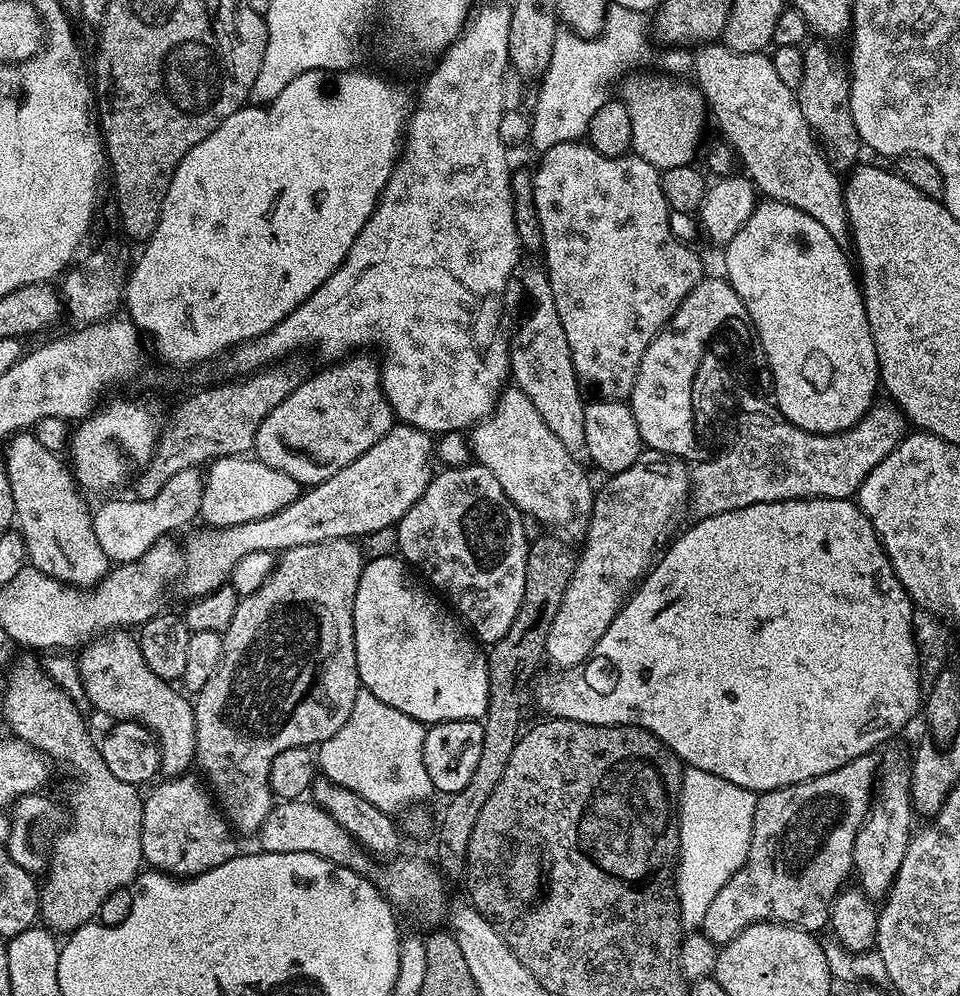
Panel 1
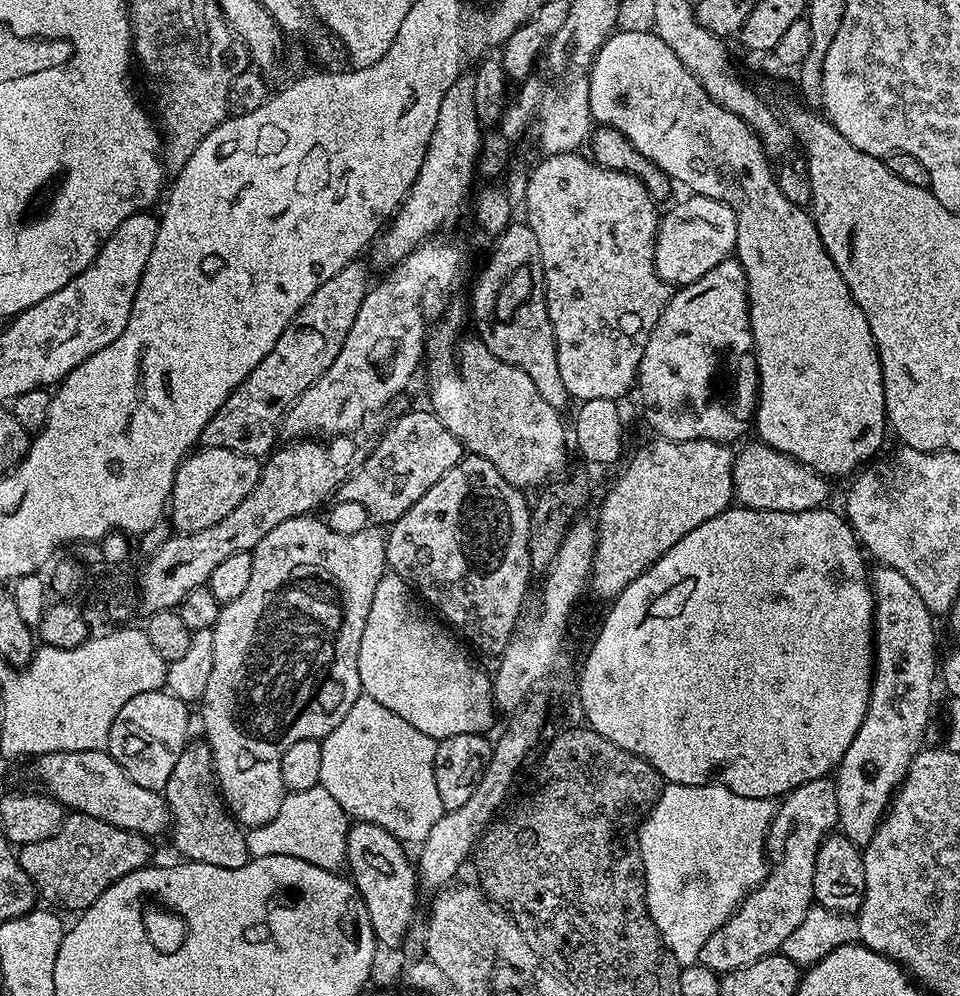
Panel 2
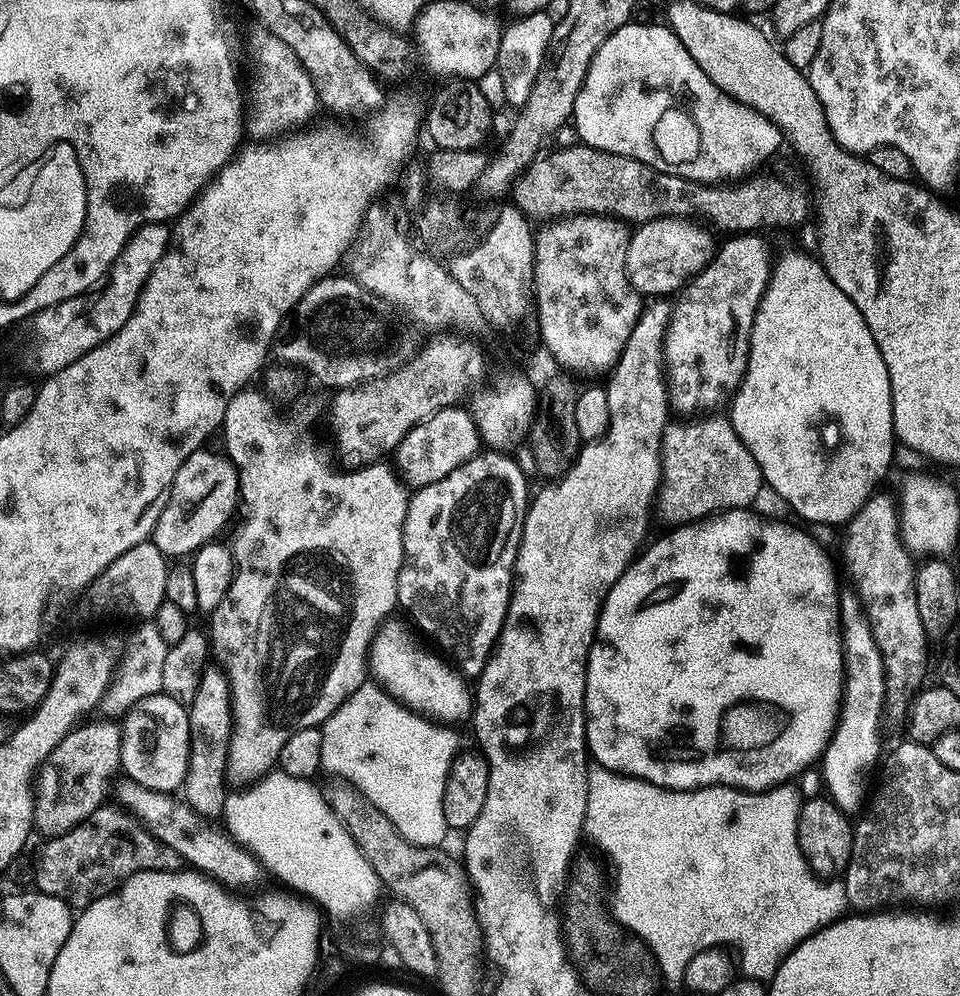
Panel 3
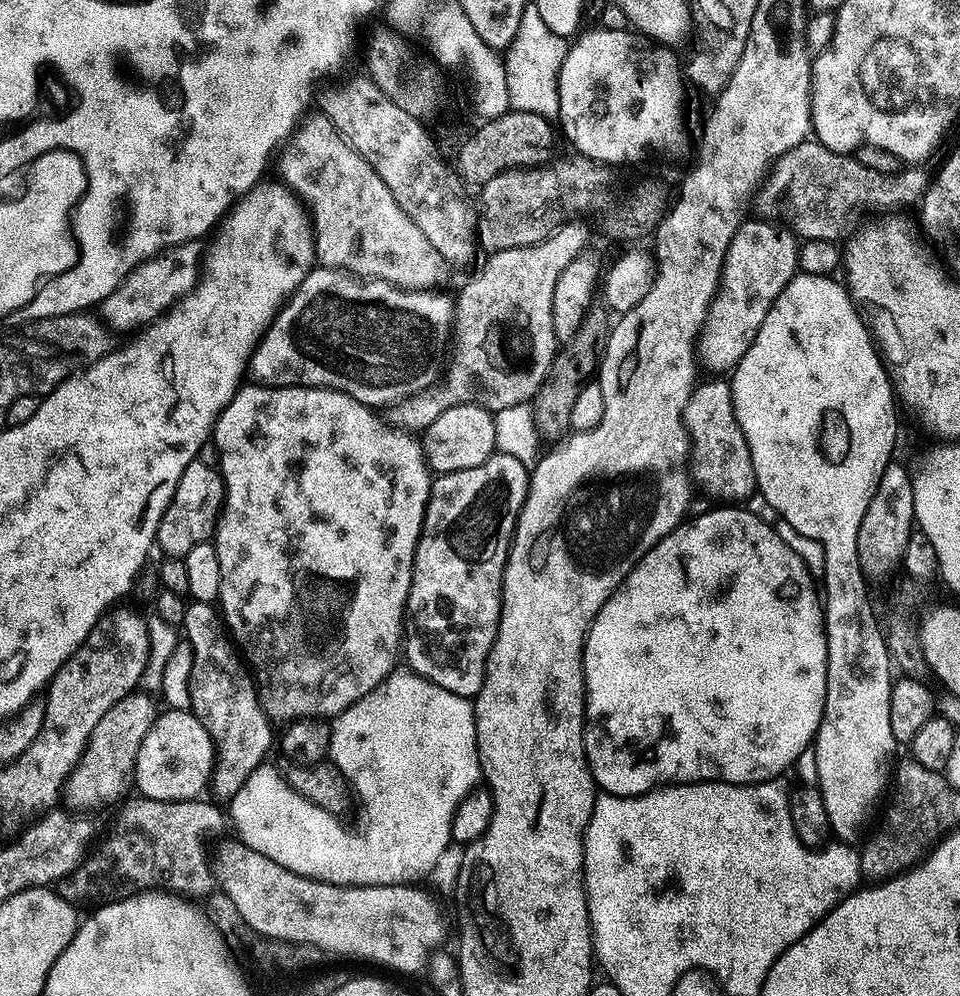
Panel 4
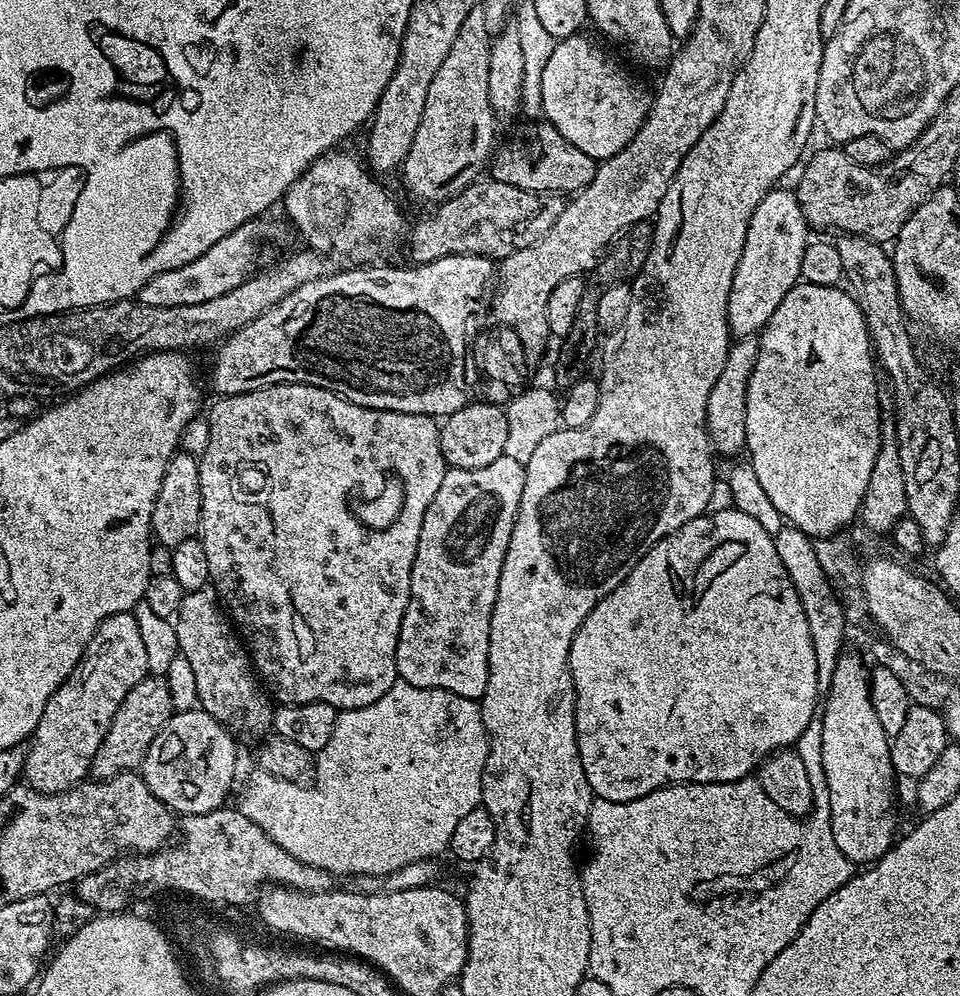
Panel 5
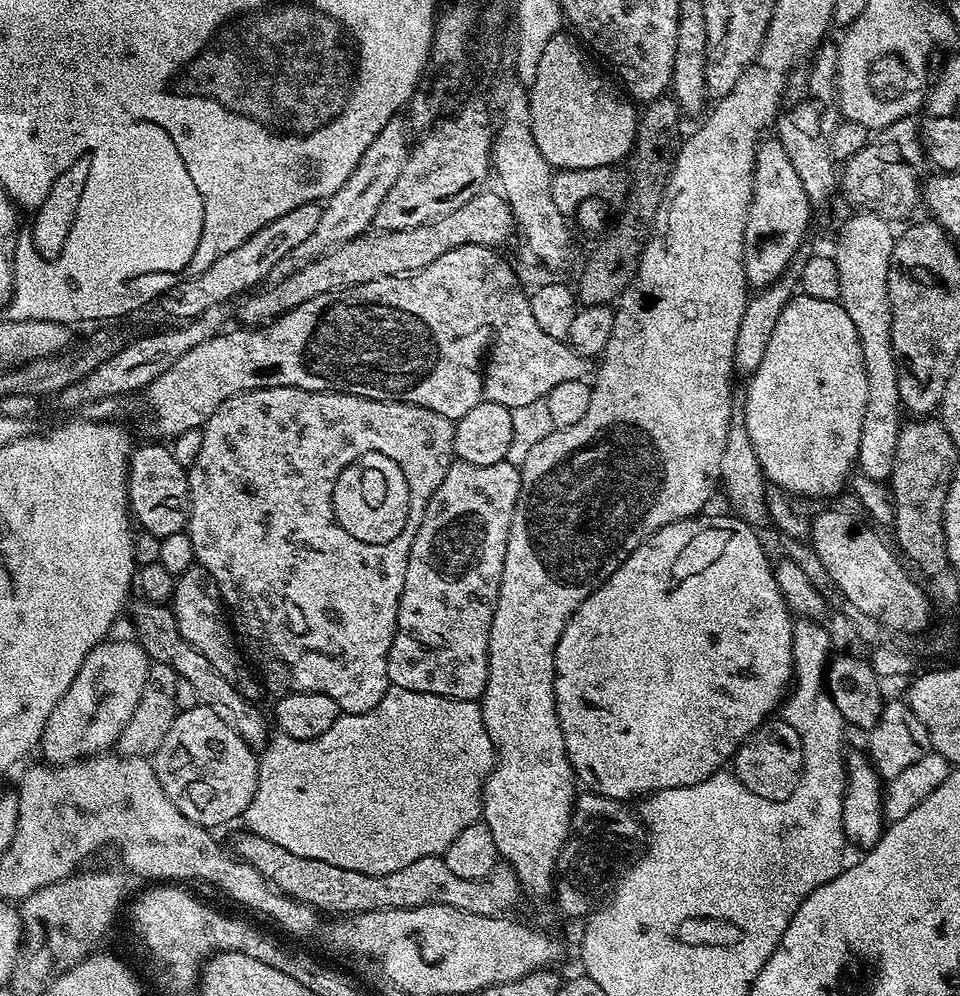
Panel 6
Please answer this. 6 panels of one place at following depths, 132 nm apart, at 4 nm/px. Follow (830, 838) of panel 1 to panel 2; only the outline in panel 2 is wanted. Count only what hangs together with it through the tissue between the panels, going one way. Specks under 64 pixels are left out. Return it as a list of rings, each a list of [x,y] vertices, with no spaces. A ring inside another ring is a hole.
[[[832,778],[811,780],[798,786],[779,801],[774,818],[768,827],[768,837],[764,843],[764,850],[768,857],[768,874],[757,888],[752,889],[740,907],[732,913],[732,917],[725,922],[710,938],[706,938],[706,946],[702,946],[699,963],[710,970],[723,974],[733,972],[742,966],[750,966],[758,962],[763,956],[779,953],[784,947],[786,938],[802,926],[802,918],[814,906],[812,891],[814,890],[814,862],[822,842],[833,835],[838,824],[838,802],[836,801],[836,781]]]

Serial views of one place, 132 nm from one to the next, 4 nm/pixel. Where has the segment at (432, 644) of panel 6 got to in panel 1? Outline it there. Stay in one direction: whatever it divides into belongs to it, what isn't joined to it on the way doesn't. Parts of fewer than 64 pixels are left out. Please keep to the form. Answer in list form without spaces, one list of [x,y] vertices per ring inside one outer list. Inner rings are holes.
[[[469,462],[448,466],[440,471],[433,475],[422,498],[418,498],[418,502],[414,502],[414,506],[410,506],[408,513],[395,525],[396,548],[417,573],[424,572],[423,579],[445,601],[449,600],[447,603],[459,613],[471,635],[481,645],[491,646],[502,638],[502,634],[506,634],[506,630],[510,630],[510,622],[514,622],[514,614],[518,614],[518,606],[522,606],[530,541],[523,533],[522,514],[514,502],[506,498],[502,486],[498,486],[498,478],[494,478],[490,470],[481,464]]]

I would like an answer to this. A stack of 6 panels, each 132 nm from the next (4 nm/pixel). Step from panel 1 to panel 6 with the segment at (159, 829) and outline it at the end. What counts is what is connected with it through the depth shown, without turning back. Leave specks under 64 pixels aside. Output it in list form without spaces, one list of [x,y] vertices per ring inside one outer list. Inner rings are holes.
[[[193,566],[177,576],[170,607],[182,638],[186,638],[186,642],[190,642],[190,646],[194,646],[198,654],[206,654],[210,666],[214,666],[214,670],[218,670],[218,674],[222,674],[222,678],[226,678],[226,682],[234,686],[234,690],[241,692],[250,701],[259,701],[260,692],[262,693],[261,681],[246,663],[246,657],[230,627],[224,601],[220,598],[218,582],[214,582],[212,575],[205,568]]]

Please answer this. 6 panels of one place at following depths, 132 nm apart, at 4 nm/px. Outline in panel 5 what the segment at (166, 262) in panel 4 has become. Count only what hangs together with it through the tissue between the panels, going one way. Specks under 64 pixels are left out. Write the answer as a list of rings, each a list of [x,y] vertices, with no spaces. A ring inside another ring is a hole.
[[[264,218],[248,220],[230,234],[226,234],[226,238],[214,242],[214,246],[210,246],[210,250],[206,250],[206,254],[194,258],[194,262],[186,262],[186,266],[178,266],[174,270],[166,270],[162,274],[150,278],[150,282],[146,282],[138,293],[140,303],[146,306],[194,306],[198,302],[210,302],[210,298],[218,298],[222,294],[226,294],[226,290],[234,290],[234,286],[242,286],[242,282],[253,275],[254,269],[257,267],[255,264],[256,259],[260,256],[260,243],[272,232],[271,226],[266,221],[267,219]]]

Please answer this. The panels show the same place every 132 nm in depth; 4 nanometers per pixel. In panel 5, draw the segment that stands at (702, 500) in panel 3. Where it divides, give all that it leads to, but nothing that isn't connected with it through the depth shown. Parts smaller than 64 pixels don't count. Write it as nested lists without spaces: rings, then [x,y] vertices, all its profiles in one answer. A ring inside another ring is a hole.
[[[742,336],[731,341],[726,362],[722,366],[722,374],[718,374],[718,382],[710,390],[710,396],[706,398],[706,422],[704,427],[708,429],[708,440],[712,443],[712,451],[717,457],[736,456],[743,453],[746,448],[746,390],[748,379],[754,368],[754,362],[758,358],[760,342],[756,336]]]

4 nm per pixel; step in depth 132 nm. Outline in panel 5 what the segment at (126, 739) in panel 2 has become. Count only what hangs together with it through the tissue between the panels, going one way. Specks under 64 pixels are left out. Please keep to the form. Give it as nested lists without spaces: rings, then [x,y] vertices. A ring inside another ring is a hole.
[[[173,711],[158,738],[150,742],[150,750],[142,765],[144,781],[154,795],[176,814],[193,816],[225,807],[227,800],[224,799],[236,776],[236,744],[232,739],[233,733],[209,712]]]

